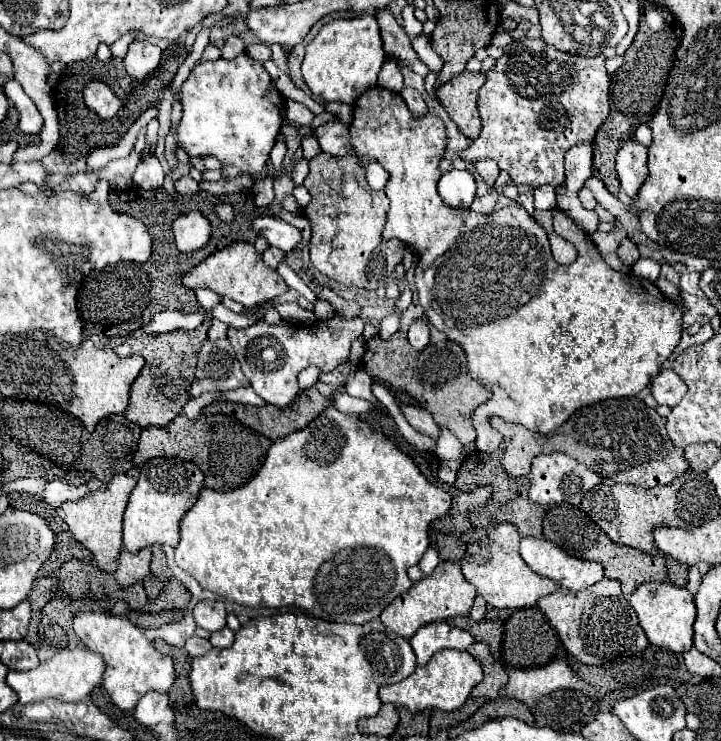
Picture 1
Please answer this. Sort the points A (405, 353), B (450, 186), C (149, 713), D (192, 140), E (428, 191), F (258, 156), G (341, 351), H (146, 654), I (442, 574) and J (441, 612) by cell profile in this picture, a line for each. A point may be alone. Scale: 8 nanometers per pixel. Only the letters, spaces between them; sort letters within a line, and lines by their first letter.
A
B
C
D F
E
G
H
I J

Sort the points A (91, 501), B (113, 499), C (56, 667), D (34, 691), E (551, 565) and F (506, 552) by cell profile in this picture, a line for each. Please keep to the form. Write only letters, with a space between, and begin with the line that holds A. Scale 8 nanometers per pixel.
A B
C D
E
F

